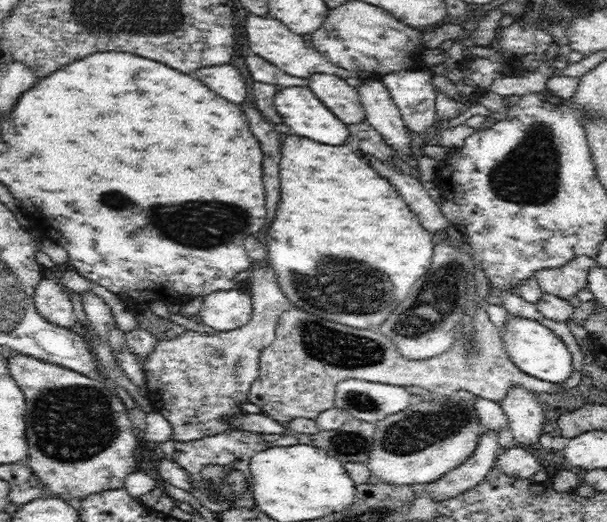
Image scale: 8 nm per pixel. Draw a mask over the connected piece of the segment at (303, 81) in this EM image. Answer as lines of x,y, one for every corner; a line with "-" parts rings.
249,53
245,58
247,67
256,82
270,83
277,87
302,87
308,83
307,78
297,78
282,71
276,65
269,63
266,59
256,55
256,53

